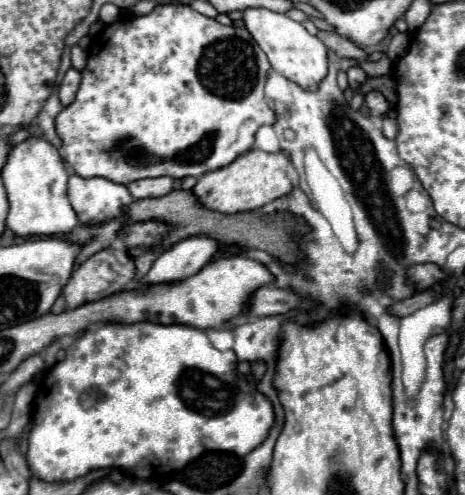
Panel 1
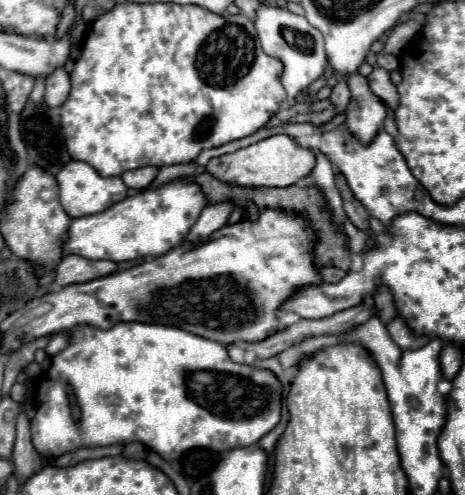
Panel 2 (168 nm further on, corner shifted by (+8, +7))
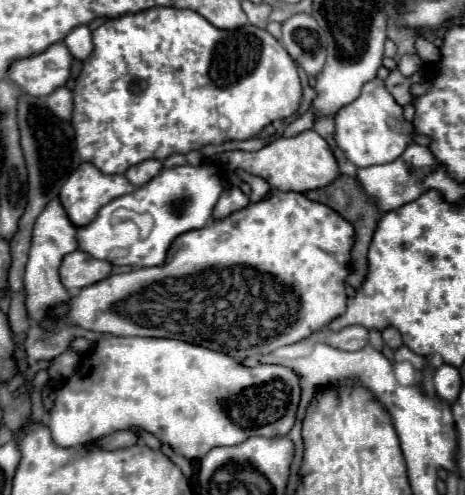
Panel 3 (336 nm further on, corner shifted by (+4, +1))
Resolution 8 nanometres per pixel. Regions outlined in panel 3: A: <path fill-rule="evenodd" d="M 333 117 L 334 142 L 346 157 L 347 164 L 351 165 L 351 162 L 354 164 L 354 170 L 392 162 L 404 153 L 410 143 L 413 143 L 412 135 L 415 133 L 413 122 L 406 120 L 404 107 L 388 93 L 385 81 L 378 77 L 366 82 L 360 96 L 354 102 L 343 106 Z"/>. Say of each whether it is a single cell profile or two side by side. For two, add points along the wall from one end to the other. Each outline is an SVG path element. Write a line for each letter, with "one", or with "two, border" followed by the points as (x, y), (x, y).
A: one

